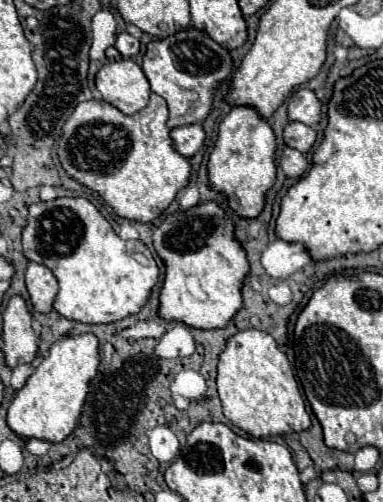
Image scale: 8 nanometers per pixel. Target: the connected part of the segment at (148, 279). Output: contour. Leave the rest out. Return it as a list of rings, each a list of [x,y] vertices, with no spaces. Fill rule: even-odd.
[[[63,197],[31,205],[27,225],[23,227],[23,255],[29,261],[41,263],[53,271],[59,281],[59,293],[53,301],[53,309],[65,319],[81,323],[113,323],[127,315],[139,313],[139,309],[147,303],[151,289],[159,281],[159,267],[153,261],[151,251],[141,241],[121,241],[97,207],[83,197]],[[137,251],[149,259],[149,265],[141,265],[135,259]]]

